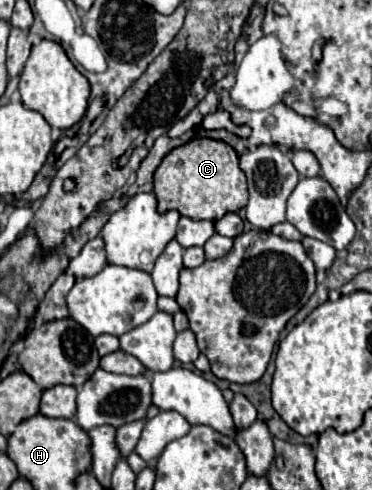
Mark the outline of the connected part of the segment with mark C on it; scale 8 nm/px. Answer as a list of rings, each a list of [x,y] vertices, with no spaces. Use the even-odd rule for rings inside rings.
[[[194,138],[168,156],[154,172],[154,194],[158,200],[158,212],[178,210],[192,220],[216,222],[228,212],[238,212],[248,202],[246,176],[238,166],[238,154],[222,140]]]

